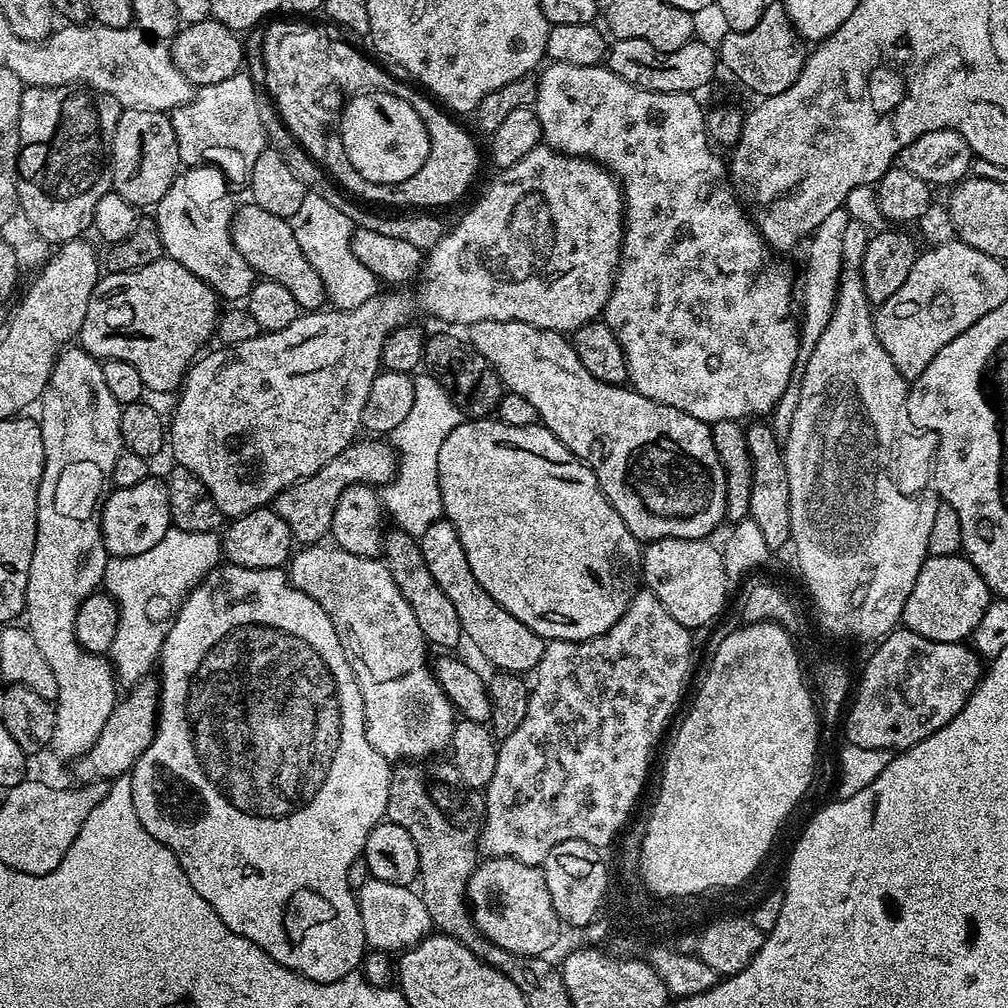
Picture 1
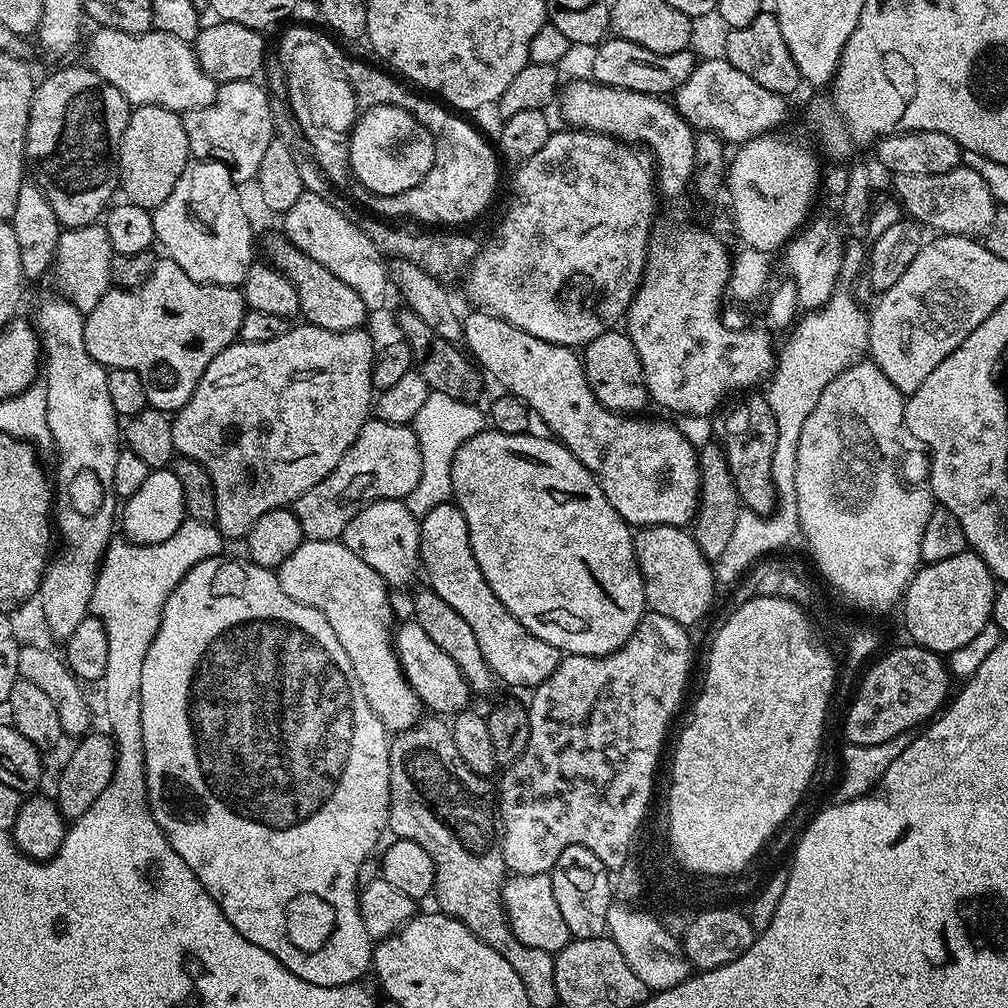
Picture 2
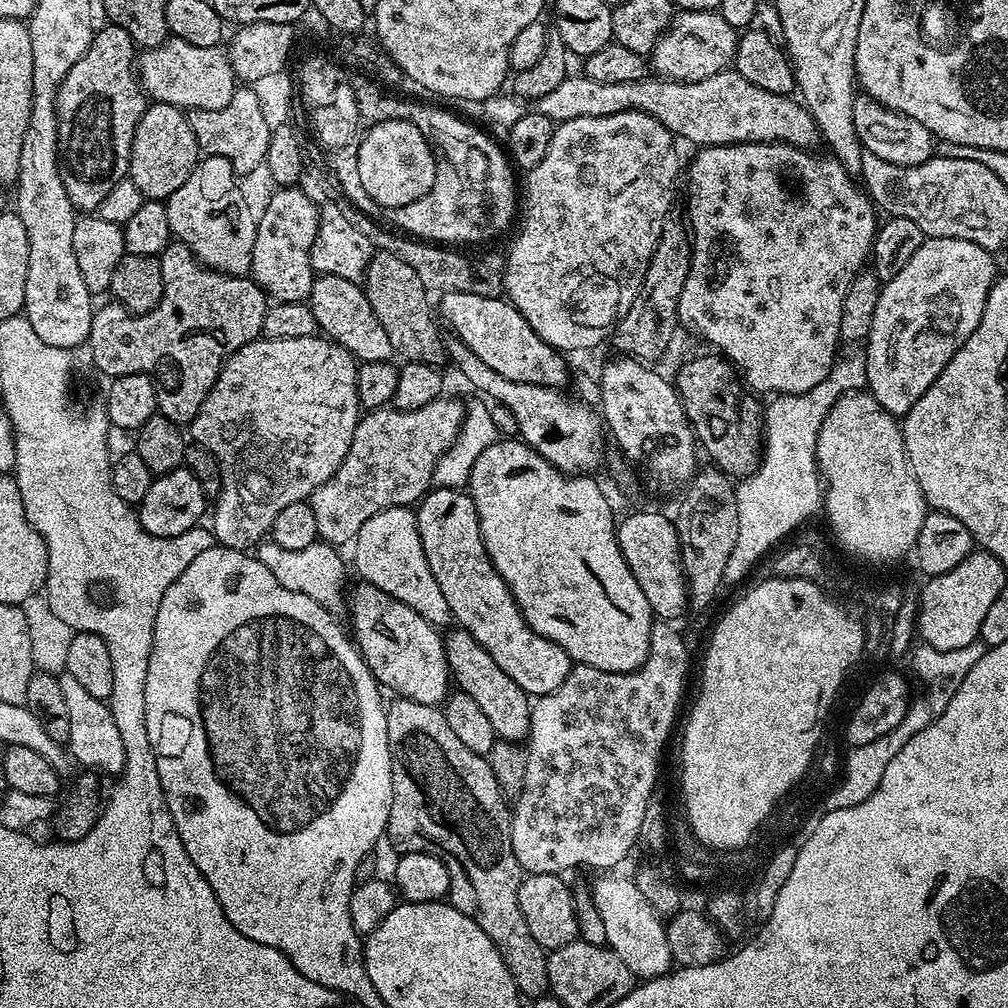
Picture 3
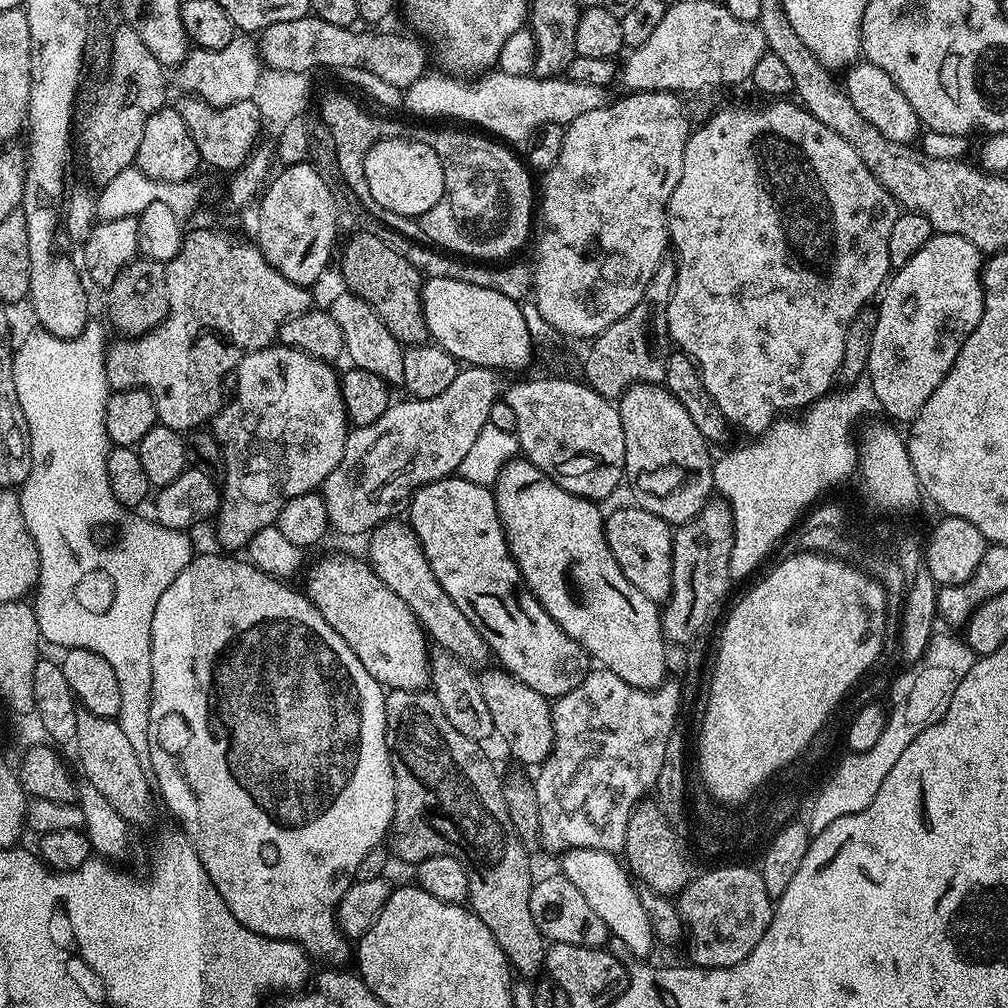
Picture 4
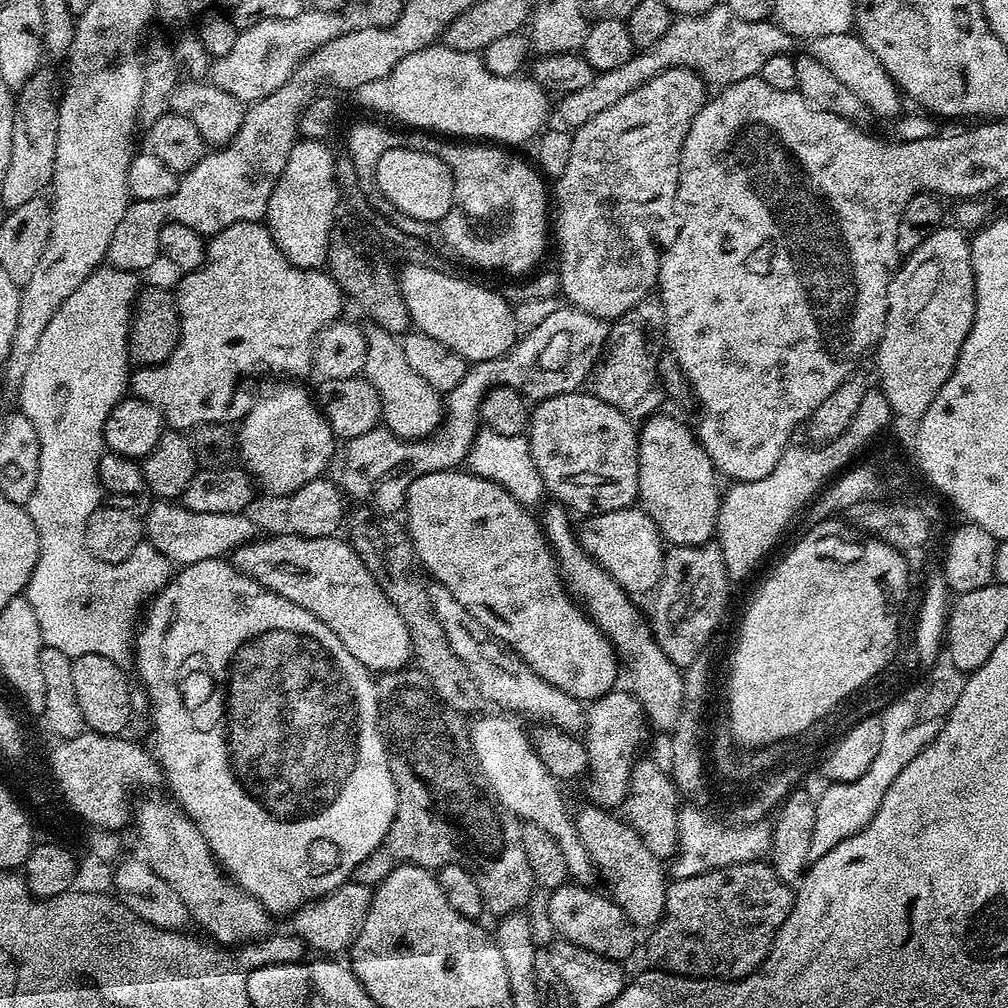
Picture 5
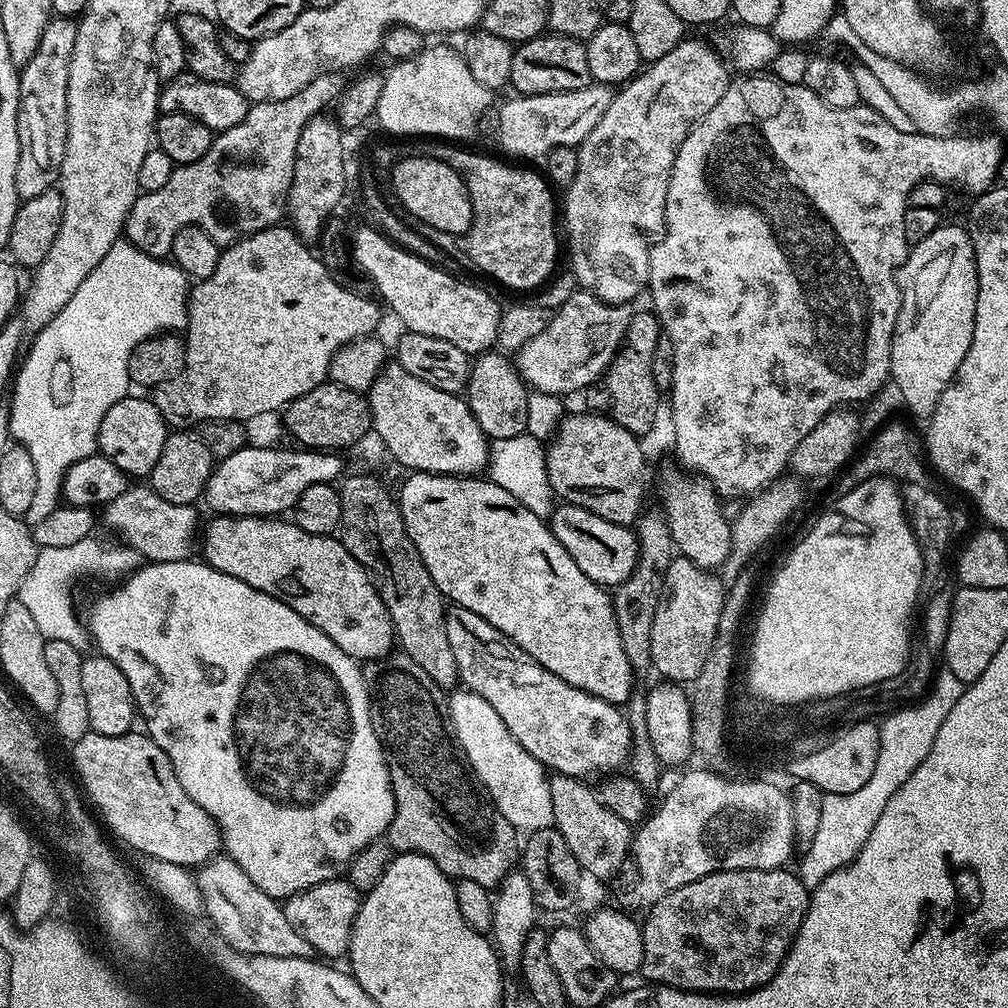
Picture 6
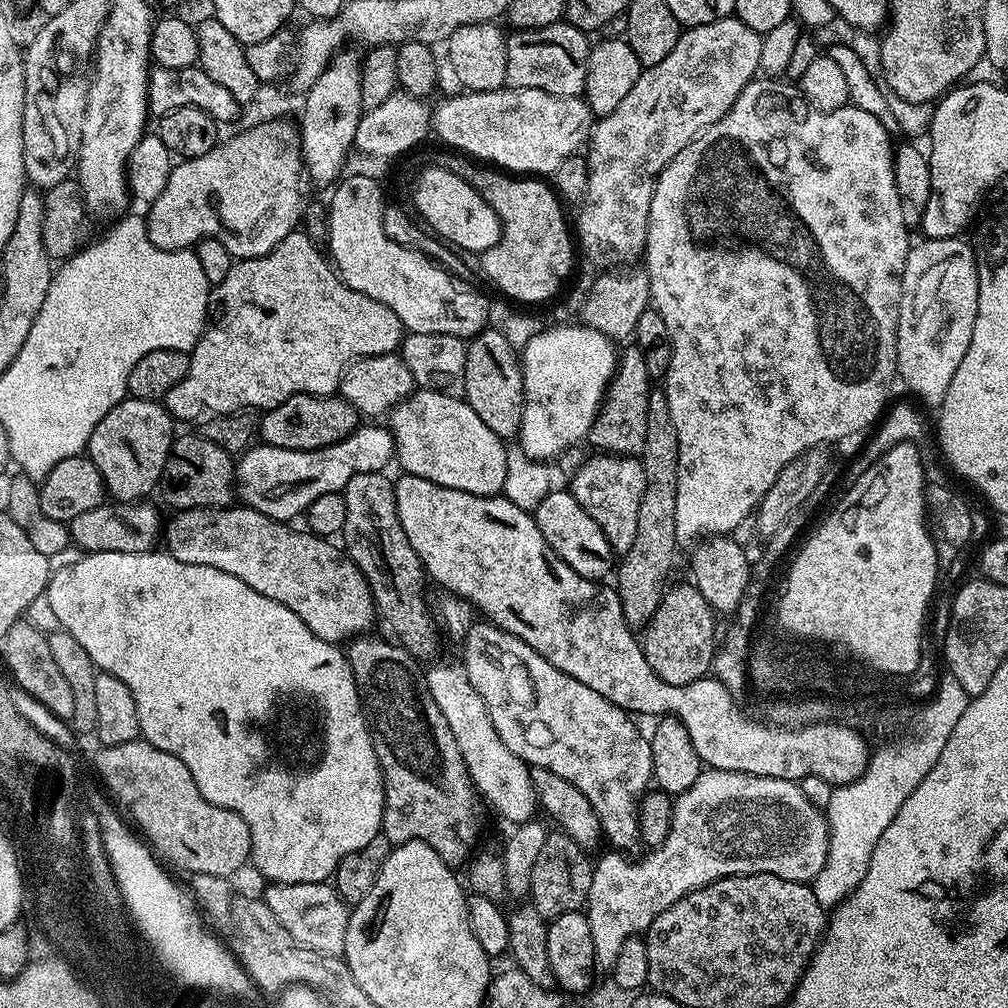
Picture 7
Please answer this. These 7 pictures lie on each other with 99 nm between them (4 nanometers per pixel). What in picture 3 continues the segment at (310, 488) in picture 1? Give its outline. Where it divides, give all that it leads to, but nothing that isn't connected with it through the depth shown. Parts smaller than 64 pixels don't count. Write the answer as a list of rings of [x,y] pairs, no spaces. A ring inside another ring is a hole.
[[[448,394],[418,410],[403,412],[389,406],[365,411],[342,466],[311,494],[319,539],[333,546],[351,545],[366,518],[374,518],[387,508],[415,505],[433,487],[434,470],[460,436],[465,411],[465,405],[451,400]]]

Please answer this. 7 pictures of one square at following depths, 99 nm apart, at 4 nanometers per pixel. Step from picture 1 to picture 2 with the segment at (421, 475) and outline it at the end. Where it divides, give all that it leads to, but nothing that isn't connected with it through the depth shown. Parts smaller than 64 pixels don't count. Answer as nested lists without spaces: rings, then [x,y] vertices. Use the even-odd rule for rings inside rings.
[[[429,391],[422,410],[418,410],[418,414],[412,419],[410,427],[416,431],[418,446],[422,450],[422,478],[406,497],[406,503],[417,518],[424,517],[434,506],[449,503],[452,496],[454,454],[467,440],[486,428],[485,413],[481,409],[479,412],[476,406],[466,400],[450,398],[450,394]]]

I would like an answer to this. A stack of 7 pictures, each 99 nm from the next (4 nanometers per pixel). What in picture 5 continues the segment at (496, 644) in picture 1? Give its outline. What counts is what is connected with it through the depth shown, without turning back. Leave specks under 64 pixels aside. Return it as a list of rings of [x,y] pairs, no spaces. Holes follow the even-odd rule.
[[[449,470],[446,472],[435,472],[434,474],[422,474],[422,478],[414,478],[408,487],[408,494],[404,501],[403,511],[408,512],[408,520],[406,519],[406,531],[409,538],[412,539],[412,547],[415,555],[422,563],[428,567],[428,572],[432,575],[431,579],[435,583],[446,586],[446,590],[450,590],[450,594],[454,594],[454,598],[458,598],[458,602],[462,602],[462,606],[470,614],[474,614],[476,621],[489,632],[495,640],[499,640],[505,648],[516,653],[526,661],[530,666],[530,670],[534,670],[534,674],[538,674],[546,682],[550,682],[550,686],[554,686],[558,690],[562,690],[566,694],[570,694],[574,699],[581,702],[591,702],[602,694],[613,691],[617,687],[616,684],[616,664],[618,668],[618,657],[615,648],[604,637],[600,628],[589,618],[587,612],[579,607],[571,595],[566,591],[556,561],[552,555],[552,549],[549,548],[547,540],[544,538],[541,525],[531,516],[529,509],[525,505],[519,504],[512,495],[507,492],[500,484],[490,482],[481,476],[475,476],[470,470]]]

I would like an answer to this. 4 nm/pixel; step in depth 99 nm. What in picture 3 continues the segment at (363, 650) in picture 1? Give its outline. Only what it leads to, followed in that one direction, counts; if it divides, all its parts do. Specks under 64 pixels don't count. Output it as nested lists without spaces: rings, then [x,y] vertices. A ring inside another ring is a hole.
[[[264,542],[255,549],[254,555],[262,562],[262,566],[266,566],[266,570],[270,570],[270,574],[274,574],[274,578],[278,578],[278,582],[282,582],[282,586],[286,586],[286,590],[306,594],[329,612],[339,614],[344,606],[346,608],[346,589],[349,584],[348,568],[336,552],[339,551],[333,545],[323,542],[306,546],[306,550],[282,550],[282,546]]]

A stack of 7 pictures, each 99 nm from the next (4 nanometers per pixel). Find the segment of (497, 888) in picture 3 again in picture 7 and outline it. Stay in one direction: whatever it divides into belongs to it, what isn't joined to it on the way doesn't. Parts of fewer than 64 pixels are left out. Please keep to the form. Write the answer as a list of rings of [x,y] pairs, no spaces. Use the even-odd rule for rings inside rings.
[[[365,634],[346,644],[348,665],[360,692],[364,718],[372,733],[372,745],[380,763],[380,772],[384,776],[382,835],[393,846],[411,840],[426,842],[426,846],[430,846],[430,850],[434,850],[442,862],[449,866],[463,865],[477,847],[475,844],[480,836],[482,800],[458,750],[458,742],[454,742],[454,730],[450,730],[450,722],[446,722],[442,710],[438,710],[438,702],[430,698],[421,665],[399,643],[388,640],[375,640],[372,634]]]

